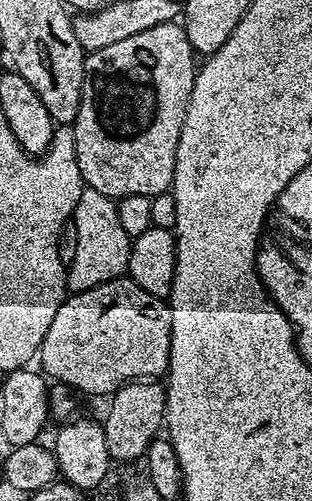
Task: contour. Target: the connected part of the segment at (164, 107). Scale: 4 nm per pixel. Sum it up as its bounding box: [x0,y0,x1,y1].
[73,22,197,201]

